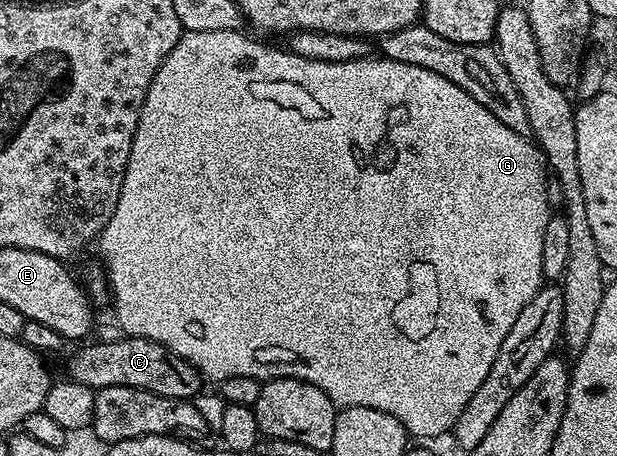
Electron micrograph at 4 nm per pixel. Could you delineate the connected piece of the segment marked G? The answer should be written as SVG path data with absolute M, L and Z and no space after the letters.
M186 30L186 31L184 31L184 33L182 33L182 36L181 36L181 39L179 39L179 40L178 40L178 41L177 41L177 43L176 43L176 44L175 44L175 48L171 48L171 52L170 52L170 53L169 53L169 55L167 55L167 57L165 57L165 58L164 58L164 59L163 59L163 60L162 60L162 61L161 61L161 67L160 67L160 68L159 68L159 69L157 69L157 71L156 71L156 72L155 72L155 76L154 76L154 77L153 77L153 79L152 79L152 80L151 80L151 84L150 84L150 85L149 85L149 87L148 87L148 88L147 88L147 96L146 96L146 97L145 97L145 99L144 99L144 100L143 100L143 108L142 108L142 109L141 109L141 115L140 115L140 116L139 116L139 124L138 124L138 125L137 125L137 131L136 131L136 132L135 132L135 140L134 140L134 141L133 141L133 143L132 143L132 144L131 144L131 156L130 156L130 157L129 157L129 159L128 159L128 160L127 160L127 172L126 172L126 173L125 173L125 175L124 175L124 176L123 176L123 184L122 184L122 185L121 185L121 191L120 191L120 192L119 192L119 204L115 204L115 212L111 212L111 220L107 220L107 228L106 228L106 229L105 229L105 231L103 231L103 233L102 233L102 234L101 234L101 237L100 237L100 239L99 239L99 247L100 247L100 246L101 246L101 258L102 258L102 260L103 260L103 261L105 261L105 266L104 266L104 265L103 265L103 270L104 270L104 273L105 273L105 274L106 274L106 275L107 275L107 286L108 286L108 289L109 289L109 290L110 290L110 291L111 291L111 298L112 298L112 294L113 294L113 310L114 310L114 312L115 312L115 313L117 313L117 322L118 322L118 324L119 324L119 325L121 325L121 330L120 330L120 333L121 333L121 334L122 334L122 335L125 335L125 336L128 336L128 337L131 337L131 338L146 338L146 339L147 339L147 340L155 340L155 341L156 341L156 342L158 342L158 343L159 343L159 344L163 344L163 345L164 345L164 346L165 346L165 347L167 347L167 349L168 349L168 350L170 350L170 351L171 351L171 352L172 352L172 353L173 353L173 354L174 354L174 355L175 355L175 356L179 356L179 357L180 357L180 358L182 358L182 359L183 359L183 360L187 360L187 361L188 361L188 362L189 362L189 363L191 363L191 364L192 364L192 365L193 365L193 367L195 367L195 369L196 369L196 370L198 370L198 372L199 372L199 373L200 373L200 374L201 374L201 376L202 376L202 379L205 379L205 380L208 380L208 381L209 381L209 378L210 378L210 380L211 380L211 381L213 381L213 384L219 384L219 383L220 383L220 382L222 382L222 381L223 381L223 380L227 380L227 379L228 379L228 378L230 378L230 377L231 377L231 376L272 376L272 377L275 377L275 378L298 378L298 379L299 379L299 380L303 380L303 381L304 381L304 382L310 382L310 383L311 383L311 384L315 384L315 388L319 388L319 389L320 389L320 390L322 390L322 391L323 391L323 392L327 392L327 396L328 396L328 397L329 397L329 399L330 399L330 400L332 400L332 402L333 402L333 405L334 405L334 406L336 406L336 407L338 407L338 408L344 408L344 407L346 407L346 406L358 406L358 407L359 407L359 408L375 408L375 409L376 409L376 410L378 410L378 411L379 411L379 412L387 412L387 413L388 413L388 414L390 414L390 415L391 415L391 416L395 416L395 420L399 420L399 421L400 421L400 422L401 422L401 423L402 423L402 424L403 424L403 428L404 428L404 429L405 429L405 433L406 433L406 434L408 434L408 435L410 435L410 436L412 436L412 437L413 437L413 438L414 438L414 439L417 439L417 440L429 440L429 439L425 439L425 438L433 438L433 437L435 437L435 436L436 436L436 434L441 434L441 433L443 433L443 432L444 432L444 430L445 430L445 433L446 433L446 432L449 432L449 431L452 431L452 429L453 429L453 425L454 425L454 424L455 424L455 420L456 420L456 419L457 419L457 417L458 417L458 416L459 416L459 412L463 412L463 408L464 408L464 407L465 407L465 405L466 405L466 404L467 404L467 400L471 400L471 396L475 396L475 392L476 392L476 390L477 390L477 389L479 389L479 384L483 384L483 380L487 380L487 372L491 372L491 364L495 364L495 352L499 352L499 344L503 344L503 336L507 336L507 332L508 332L508 331L509 331L509 329L510 329L510 328L511 328L511 324L515 324L515 316L519 316L519 312L523 312L523 308L524 308L524 307L525 307L525 305L526 305L526 304L527 304L527 303L529 303L529 301L531 301L531 300L532 300L532 299L533 299L533 297L534 297L534 296L535 296L535 295L536 295L536 294L537 294L537 291L538 291L538 290L540 290L540 289L541 289L541 287L542 287L542 285L543 285L543 279L542 279L542 276L541 276L541 261L542 261L542 260L543 260L543 232L544 232L544 231L545 231L545 229L546 229L546 228L547 228L547 224L548 224L548 223L549 223L549 219L550 219L550 217L551 217L551 211L549 211L549 210L551 210L551 203L550 203L550 202L549 202L549 201L548 201L548 200L547 200L547 192L546 192L546 191L545 191L545 179L546 179L546 177L547 177L547 166L546 166L546 163L545 163L545 162L544 162L544 161L543 161L543 155L542 155L542 153L541 153L541 151L540 151L540 149L538 149L538 147L537 147L537 146L536 146L536 145L534 145L534 143L533 143L533 142L532 142L532 141L530 141L530 139L529 139L529 138L528 138L528 137L526 137L526 135L524 135L524 134L516 134L516 133L515 133L515 132L511 132L511 128L507 128L507 124L503 124L503 120L495 120L495 116L491 116L491 112L487 112L487 108L483 108L483 104L479 104L479 100L475 100L475 99L474 99L474 98L472 98L472 97L471 97L471 96L467 96L467 92L463 92L463 88L459 88L459 87L458 87L458 86L456 86L456 85L455 85L455 84L451 84L451 80L443 80L443 76L439 76L439 75L438 75L438 74L436 74L436 73L435 73L435 72L431 72L431 71L430 71L430 70L428 70L428 69L427 69L427 68L415 68L415 64L403 64L403 63L402 63L402 62L396 62L396 61L395 61L395 60L391 60L391 59L390 59L390 58L387 58L387 57L384 57L384 56L370 56L370 57L367 57L367 58L363 58L363 59L349 59L349 60L347 60L347 61L346 61L346 62L341 62L341 63L327 63L327 62L324 62L324 61L323 61L323 60L317 60L317 59L304 59L304 58L303 58L303 56L299 56L299 55L295 55L295 54L290 54L290 53L289 53L289 51L288 51L288 50L287 50L287 49L285 49L285 48L280 48L280 50L276 50L276 48L275 48L275 47L273 47L273 46L264 46L264 44L263 44L263 43L261 43L261 42L256 42L256 40L255 40L255 39L253 39L253 38L248 38L248 36L247 36L247 35L245 35L245 32L242 32L242 31L241 31L241 30L233 30L233 31L189 31L189 30Z

